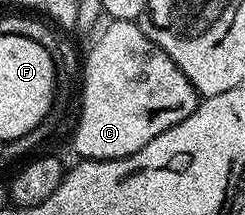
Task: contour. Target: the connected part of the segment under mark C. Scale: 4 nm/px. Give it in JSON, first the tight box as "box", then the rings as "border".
{"box":[74,19,200,159],"border":[[[110,19],[107,24],[107,27],[102,31],[102,36],[91,45],[90,52],[84,55],[84,70],[80,75],[80,87],[82,83],[82,116],[79,117],[78,128],[74,131],[74,151],[82,159],[122,159],[125,155],[136,153],[140,149],[144,149],[144,145],[148,145],[148,141],[152,141],[152,137],[160,137],[160,133],[172,129],[172,125],[187,119],[197,109],[200,102],[199,93],[192,85],[192,81],[188,81],[188,77],[184,77],[184,73],[176,65],[176,61],[172,61],[172,57],[168,57],[168,53],[164,53],[164,49],[157,47],[146,36],[146,32],[141,26],[137,27],[139,24],[135,20]]]}

